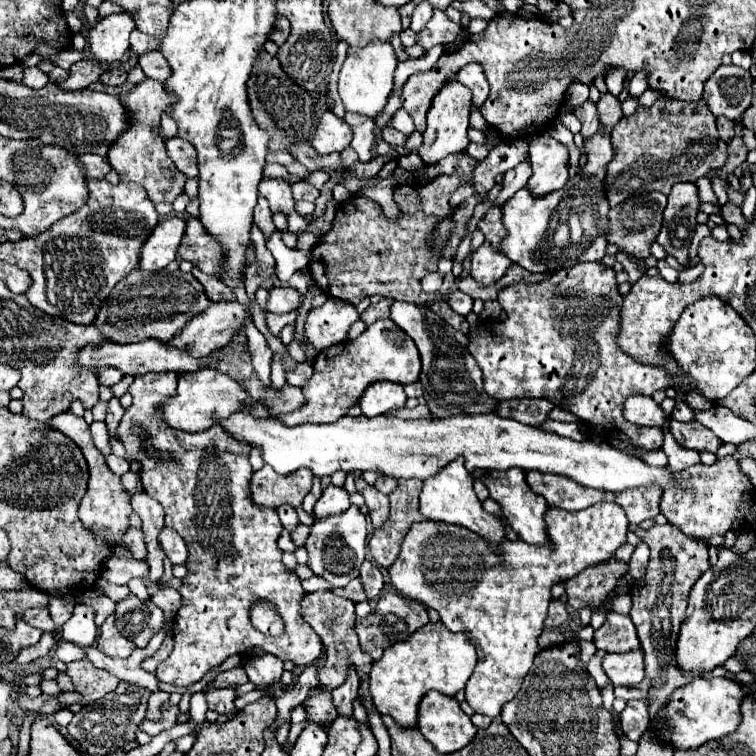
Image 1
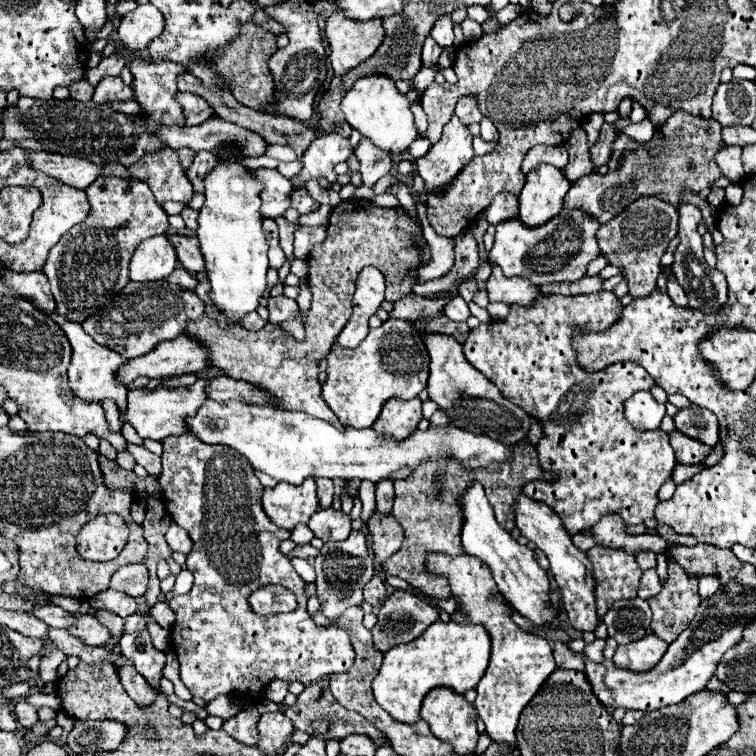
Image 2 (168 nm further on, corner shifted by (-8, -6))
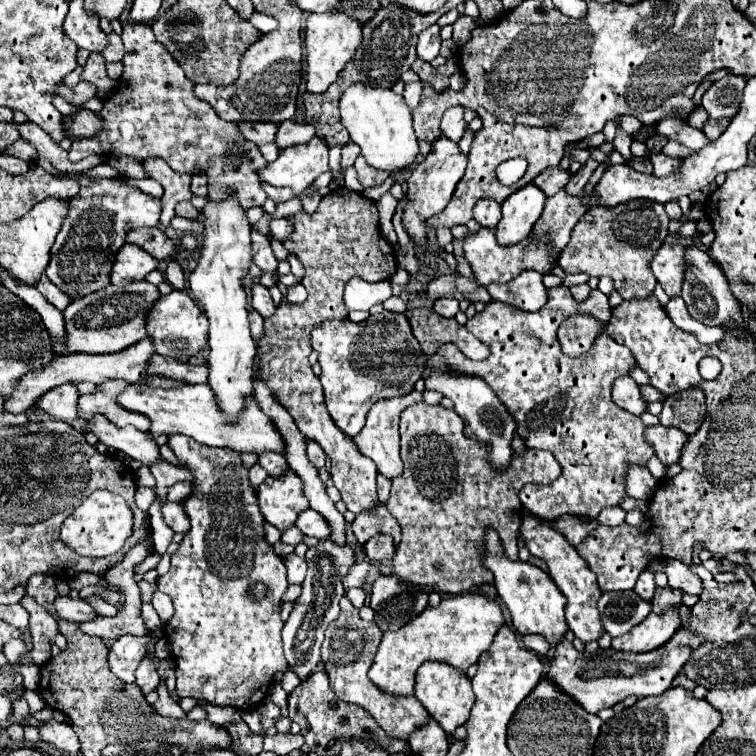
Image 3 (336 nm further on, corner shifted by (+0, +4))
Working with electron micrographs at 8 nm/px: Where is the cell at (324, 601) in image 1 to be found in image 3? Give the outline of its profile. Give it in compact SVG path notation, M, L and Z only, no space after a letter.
M343 596L339 618L335 622L331 622L331 626L327 628L325 640L321 644L321 656L323 656L325 672L329 674L329 680L331 680L331 688L337 698L341 698L343 702L363 706L387 734L407 740L411 730L415 730L415 726L419 726L419 722L427 720L427 710L421 706L421 702L415 696L401 698L401 696L387 694L369 680L367 672L375 660L375 654L377 654L377 648L381 642L381 634L383 632L373 622L361 620L359 610L349 602L347 596Z

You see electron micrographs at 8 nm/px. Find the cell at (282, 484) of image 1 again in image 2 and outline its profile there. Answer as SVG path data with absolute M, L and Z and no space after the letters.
M307 478L299 486L279 482L275 488L265 488L261 504L273 524L293 530L297 524L309 522L319 510L315 480Z

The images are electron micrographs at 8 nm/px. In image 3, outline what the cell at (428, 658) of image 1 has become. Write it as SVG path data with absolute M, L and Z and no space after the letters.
M467 592L445 596L439 606L427 606L401 630L383 632L383 640L377 650L375 664L369 670L369 678L389 694L411 696L415 686L415 672L423 662L437 660L465 672L491 646L497 630L505 622L507 620L503 616L501 604L485 594Z

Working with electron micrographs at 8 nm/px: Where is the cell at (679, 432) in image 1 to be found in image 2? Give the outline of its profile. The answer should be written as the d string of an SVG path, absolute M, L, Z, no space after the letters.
M673 430L669 434L669 438L671 438L671 446L675 450L677 462L681 462L681 464L697 464L697 462L703 462L711 454L711 450L713 450L711 446L701 444L699 440L693 440L693 438L685 436L679 430Z

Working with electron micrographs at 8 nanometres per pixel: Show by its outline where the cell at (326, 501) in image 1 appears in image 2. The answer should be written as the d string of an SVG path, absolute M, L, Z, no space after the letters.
M327 508L327 510L315 512L315 516L311 516L307 526L323 542L327 542L327 540L345 540L351 532L351 518L343 510Z

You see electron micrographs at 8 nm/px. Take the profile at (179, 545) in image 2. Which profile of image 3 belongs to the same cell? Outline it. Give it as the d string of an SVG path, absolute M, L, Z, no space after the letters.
M167 502L163 506L163 520L175 532L185 534L189 530L189 518L187 518L187 514L179 502Z

